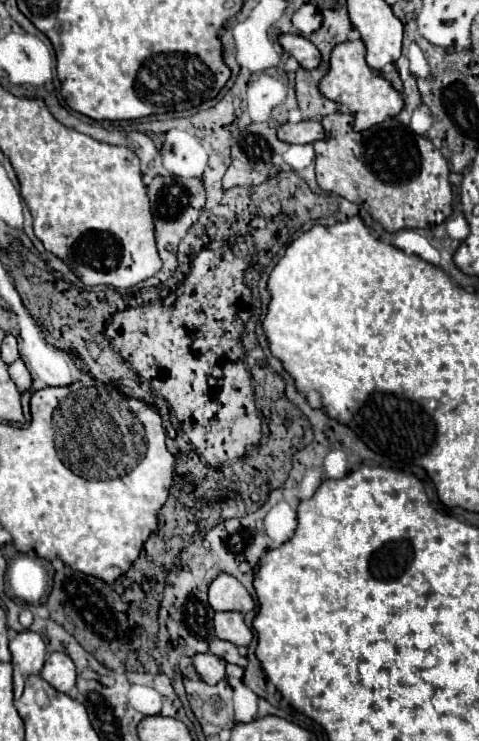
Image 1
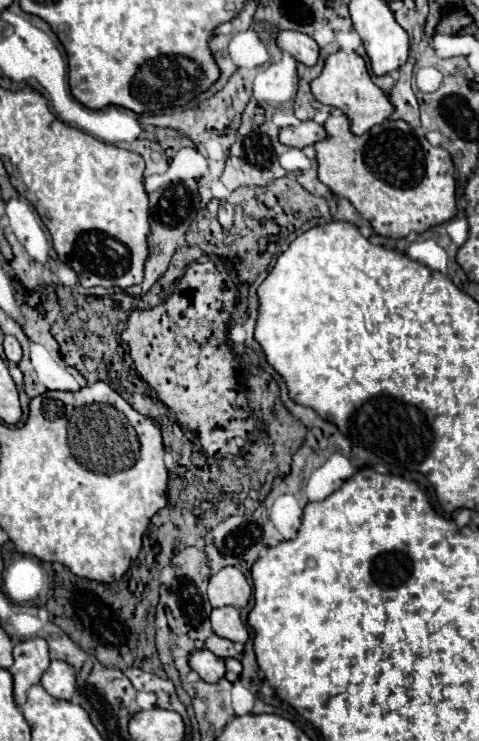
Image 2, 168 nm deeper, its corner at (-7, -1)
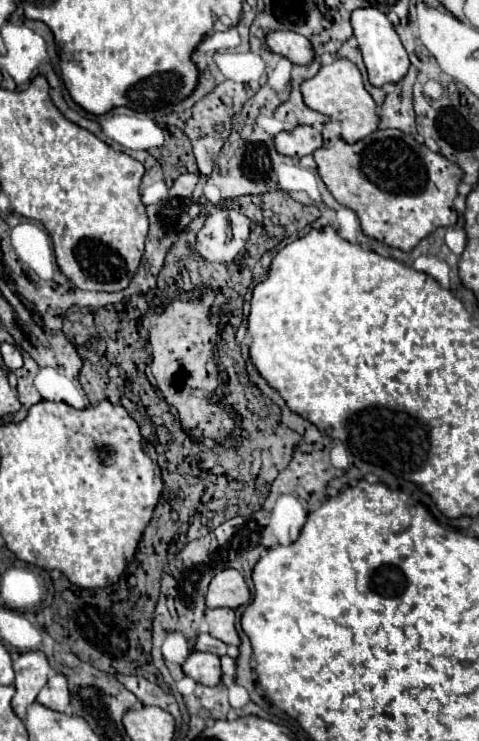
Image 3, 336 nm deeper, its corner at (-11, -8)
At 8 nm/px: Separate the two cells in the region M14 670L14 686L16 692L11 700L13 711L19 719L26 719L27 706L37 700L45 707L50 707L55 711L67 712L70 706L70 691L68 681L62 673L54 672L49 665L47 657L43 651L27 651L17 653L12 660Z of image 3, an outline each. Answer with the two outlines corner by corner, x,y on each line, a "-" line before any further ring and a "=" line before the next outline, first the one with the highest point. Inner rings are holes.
43,651
17,653
12,660
16,692
11,700
13,711
19,719
26,719
27,706
36,701
53,672
=
53,671
45,687
39,691
36,700
55,711
69,711
70,691
65,675

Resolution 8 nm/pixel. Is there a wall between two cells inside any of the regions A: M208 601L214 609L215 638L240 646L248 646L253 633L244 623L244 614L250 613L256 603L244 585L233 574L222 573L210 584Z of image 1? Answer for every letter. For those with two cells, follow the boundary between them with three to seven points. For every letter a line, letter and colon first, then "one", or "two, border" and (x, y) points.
A: two, border (215, 612), (236, 610), (243, 614)

